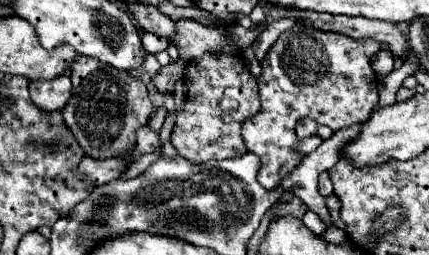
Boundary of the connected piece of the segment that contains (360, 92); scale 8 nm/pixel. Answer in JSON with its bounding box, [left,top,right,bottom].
[242,27,382,191]

